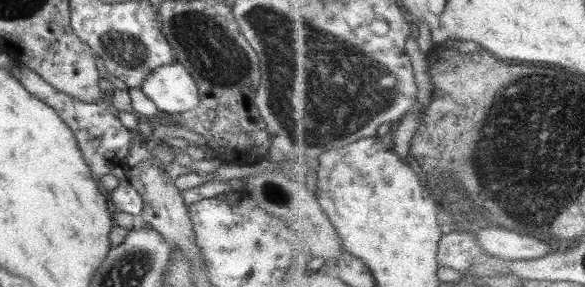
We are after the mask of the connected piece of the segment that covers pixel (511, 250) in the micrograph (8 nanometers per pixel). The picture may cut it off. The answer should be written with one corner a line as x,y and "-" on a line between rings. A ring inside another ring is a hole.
487,225
479,227
475,238
486,254
509,261
539,259
550,254
553,247
535,237
507,229
491,229

